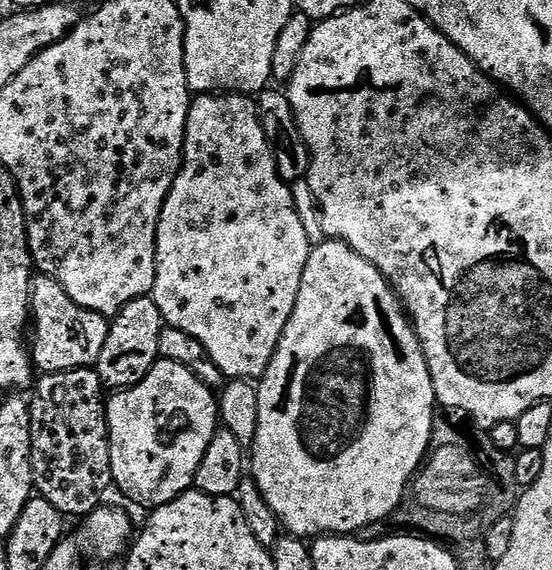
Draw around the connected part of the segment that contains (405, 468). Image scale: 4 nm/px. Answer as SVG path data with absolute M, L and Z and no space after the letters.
M325 239L311 246L306 259L306 271L302 271L302 283L298 299L294 303L294 311L286 323L286 331L272 356L270 367L259 378L258 405L258 431L250 446L251 476L274 515L280 520L281 526L291 536L315 539L325 535L356 535L361 532L359 529L364 529L375 521L387 522L399 510L404 494L409 492L410 482L415 478L433 444L432 412L438 409L436 392L420 340L416 337L416 331L407 312L402 308L399 297L392 292L391 285L380 272L366 259L362 259L362 255L354 252L345 241Z

